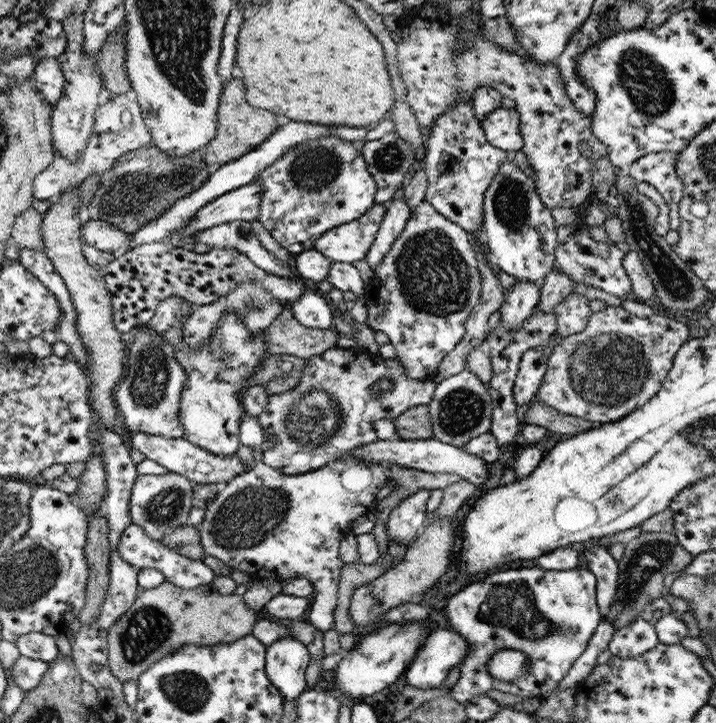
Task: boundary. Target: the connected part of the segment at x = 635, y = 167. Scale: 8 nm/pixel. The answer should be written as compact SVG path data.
M656 152L642 156L627 168L632 179L651 184L664 197L669 208L669 230L674 231L680 227L679 204L684 196L682 181L676 175L676 162L672 152Z

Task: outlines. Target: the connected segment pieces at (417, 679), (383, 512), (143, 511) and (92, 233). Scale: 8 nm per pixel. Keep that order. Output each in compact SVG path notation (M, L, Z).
M454 629L432 631L416 654L412 670L408 666L404 671L406 684L420 690L441 687L450 669L466 662L470 648Z
M393 464L388 470L388 476L395 480L393 491L380 501L376 501L377 521L373 528L373 540L377 542L382 559L387 554L389 536L386 530L386 521L390 513L407 496L414 494L420 489L445 489L452 484L448 473L422 472L415 468L406 468Z
M168 471L161 475L138 474L130 497L131 524L142 527L146 534L157 541L162 541L166 533L171 533L179 526L188 524L188 514L192 508L193 484L189 478Z
M90 220L84 223L82 241L99 251L123 253L130 249L132 234L120 231L118 226L104 220Z

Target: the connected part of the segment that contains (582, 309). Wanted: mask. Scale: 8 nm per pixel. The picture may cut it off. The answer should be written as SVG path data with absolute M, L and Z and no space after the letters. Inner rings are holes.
M571 292L564 302L554 307L553 313L557 318L557 330L553 332L560 340L582 332L593 313L589 307L589 300L584 295Z

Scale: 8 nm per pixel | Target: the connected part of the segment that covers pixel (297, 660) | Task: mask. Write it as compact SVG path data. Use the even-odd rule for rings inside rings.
M282 637L267 648L266 673L285 701L294 700L305 692L308 665L308 650L301 638Z

